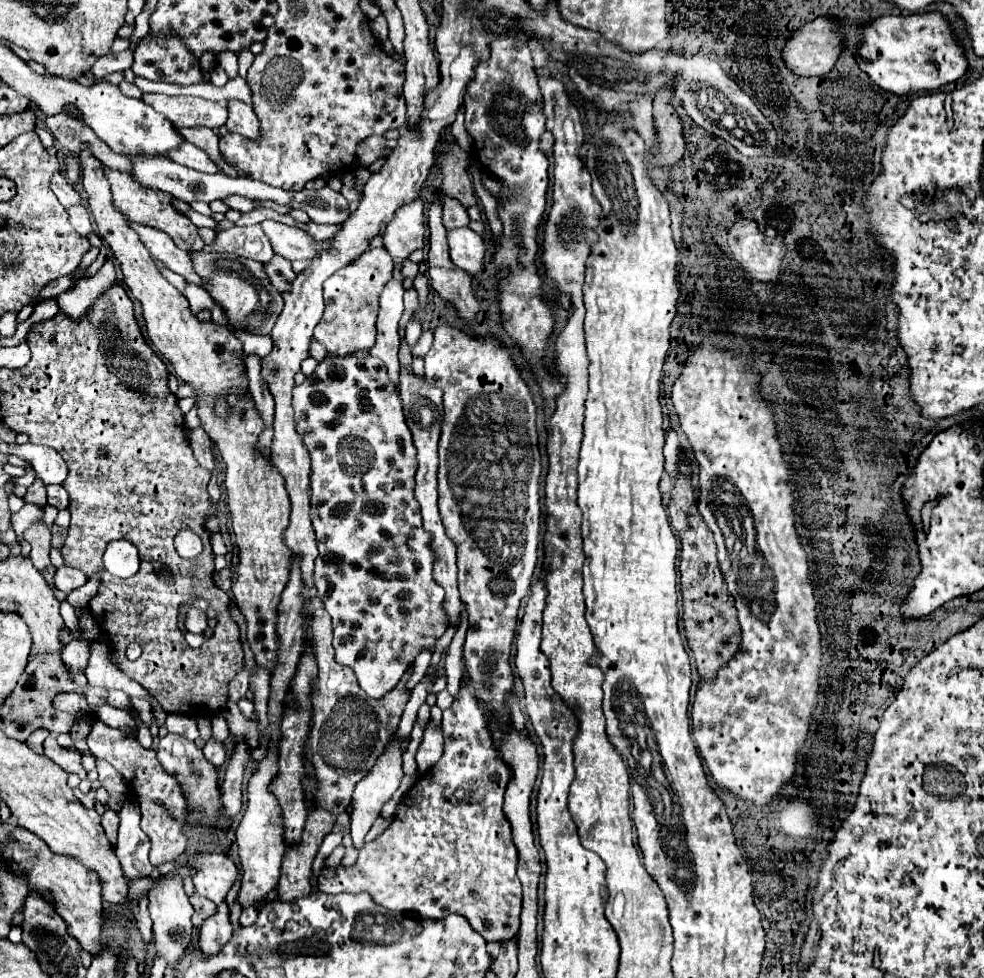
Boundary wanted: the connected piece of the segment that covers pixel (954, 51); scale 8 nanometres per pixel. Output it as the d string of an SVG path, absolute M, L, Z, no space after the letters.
M939 12L913 16L881 16L865 22L863 42L857 46L861 72L865 72L879 88L903 96L915 92L931 92L943 84L959 80L967 70L961 46L955 42L949 24Z

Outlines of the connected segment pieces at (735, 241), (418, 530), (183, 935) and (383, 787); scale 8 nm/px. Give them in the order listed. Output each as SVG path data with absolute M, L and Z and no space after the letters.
M739 220L733 224L733 228L729 230L727 234L727 240L729 240L729 248L731 248L731 254L733 258L757 280L761 282L769 282L769 280L775 280L779 276L779 266L781 266L781 260L785 258L785 242L783 240L769 240L757 226L757 222L753 220Z
M327 354L327 358L323 358L317 364L313 374L309 374L303 384L295 386L295 390L293 390L293 410L295 410L297 430L299 430L299 434L303 438L303 444L309 450L309 456L311 456L311 476L309 476L309 482L311 482L311 522L313 522L315 540L317 540L317 548L319 548L319 556L315 558L315 586L317 586L319 598L323 600L325 610L329 612L329 616L333 620L335 662L339 662L339 664L343 664L343 666L347 666L355 672L357 682L367 692L367 696L383 698L383 694L391 692L399 684L399 680L409 670L409 666L413 664L417 654L421 654L423 650L435 652L435 642L443 636L443 632L447 630L447 624L449 624L447 612L443 610L445 590L433 578L435 554L431 554L431 534L427 534L423 530L421 514L419 514L419 502L413 496L415 470L417 470L417 466L415 466L415 446L413 446L411 430L407 428L405 418L403 418L403 404L399 402L397 386L389 382L387 368L383 366L383 362L379 362L379 358L373 358L373 356L357 358L353 354L351 356Z
M151 874L149 878L153 878L153 886L147 892L149 914L153 920L153 942L155 942L159 956L163 956L167 962L175 962L185 952L185 946L191 942L193 906L191 906L189 898L183 890L183 878L181 876Z
M397 744L389 746L385 754L381 754L375 762L375 766L369 770L369 774L355 786L353 792L353 812L351 812L351 838L353 838L353 846L359 850L363 846L363 838L367 834L367 830L371 828L371 824L375 822L375 818L381 812L381 806L393 796L393 792L399 788L399 782L403 778L403 770L401 770L401 752L397 748Z

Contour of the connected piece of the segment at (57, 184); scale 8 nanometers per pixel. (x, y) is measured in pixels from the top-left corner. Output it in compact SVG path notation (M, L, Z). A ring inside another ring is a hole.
M53 174L51 176L51 190L55 192L57 200L63 204L63 206L73 206L73 204L79 204L79 194L73 190L73 186L65 180L63 174Z

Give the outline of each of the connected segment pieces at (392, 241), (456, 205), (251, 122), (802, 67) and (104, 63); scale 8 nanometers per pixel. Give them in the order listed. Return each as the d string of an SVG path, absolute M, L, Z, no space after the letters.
M417 198L395 212L395 218L383 230L383 248L391 254L395 276L399 276L401 264L413 250L423 248L425 236L423 202Z
M437 190L439 194L439 200L441 200L441 206L443 206L443 226L447 230L453 230L453 228L461 228L461 226L467 226L471 220L467 216L467 210L461 202L457 202L455 198L451 196L445 196L443 190Z
M229 100L229 118L227 118L225 126L229 132L237 132L237 134L241 134L253 142L261 138L259 120L257 120L253 108L247 106L245 102Z
M817 18L809 24L801 26L799 30L795 30L787 38L787 42L781 50L781 60L785 62L785 68L795 72L797 76L823 76L823 74L827 74L841 54L841 38L835 30L837 30L837 24L831 18Z
M129 50L119 52L119 54L105 54L101 60L95 62L95 66L91 68L91 74L97 80L103 80L107 74L125 72L127 68L131 68L131 64L133 64L133 54Z

